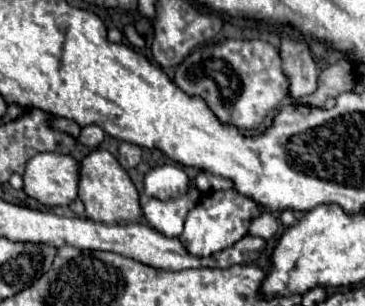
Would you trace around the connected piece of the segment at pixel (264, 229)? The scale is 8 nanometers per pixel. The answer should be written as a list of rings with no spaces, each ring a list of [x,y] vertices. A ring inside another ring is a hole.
[[[263,212],[261,216],[257,216],[251,226],[249,226],[249,234],[251,236],[261,236],[261,238],[273,238],[277,232],[277,220],[273,218],[273,214]]]

